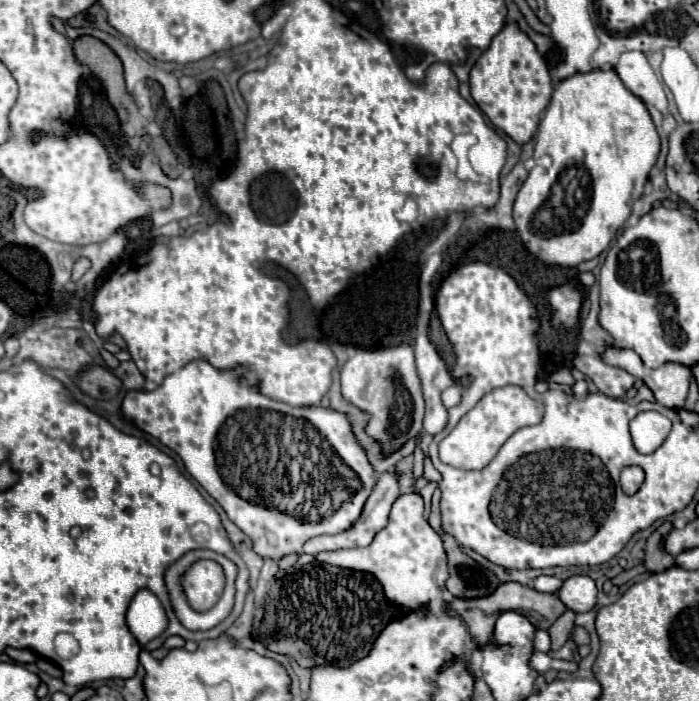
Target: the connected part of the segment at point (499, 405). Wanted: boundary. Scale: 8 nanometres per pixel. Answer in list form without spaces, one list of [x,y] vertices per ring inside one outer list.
[[[518,386],[496,388],[486,394],[474,410],[470,410],[458,426],[444,438],[439,445],[439,457],[442,462],[462,468],[462,470],[480,470],[492,462],[502,444],[520,428],[538,424],[544,416],[544,404],[526,396],[526,392]]]

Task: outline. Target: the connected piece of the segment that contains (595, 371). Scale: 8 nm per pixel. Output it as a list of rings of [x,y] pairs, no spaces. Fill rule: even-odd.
[[[576,356],[574,368],[578,368],[582,374],[586,374],[594,386],[606,394],[618,398],[624,398],[624,394],[634,386],[634,376],[628,374],[622,368],[614,368],[604,364],[598,356]]]

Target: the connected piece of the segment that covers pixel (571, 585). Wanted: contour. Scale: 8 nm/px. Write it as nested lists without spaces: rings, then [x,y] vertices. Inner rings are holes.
[[[570,576],[558,590],[560,600],[574,612],[586,612],[596,604],[596,584],[588,576]]]

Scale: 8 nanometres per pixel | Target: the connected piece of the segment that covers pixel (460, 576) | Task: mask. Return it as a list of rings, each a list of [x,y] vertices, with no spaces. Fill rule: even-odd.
[[[452,548],[448,552],[448,568],[450,578],[446,580],[446,588],[458,598],[488,596],[500,584],[490,570],[482,568],[462,548]]]

